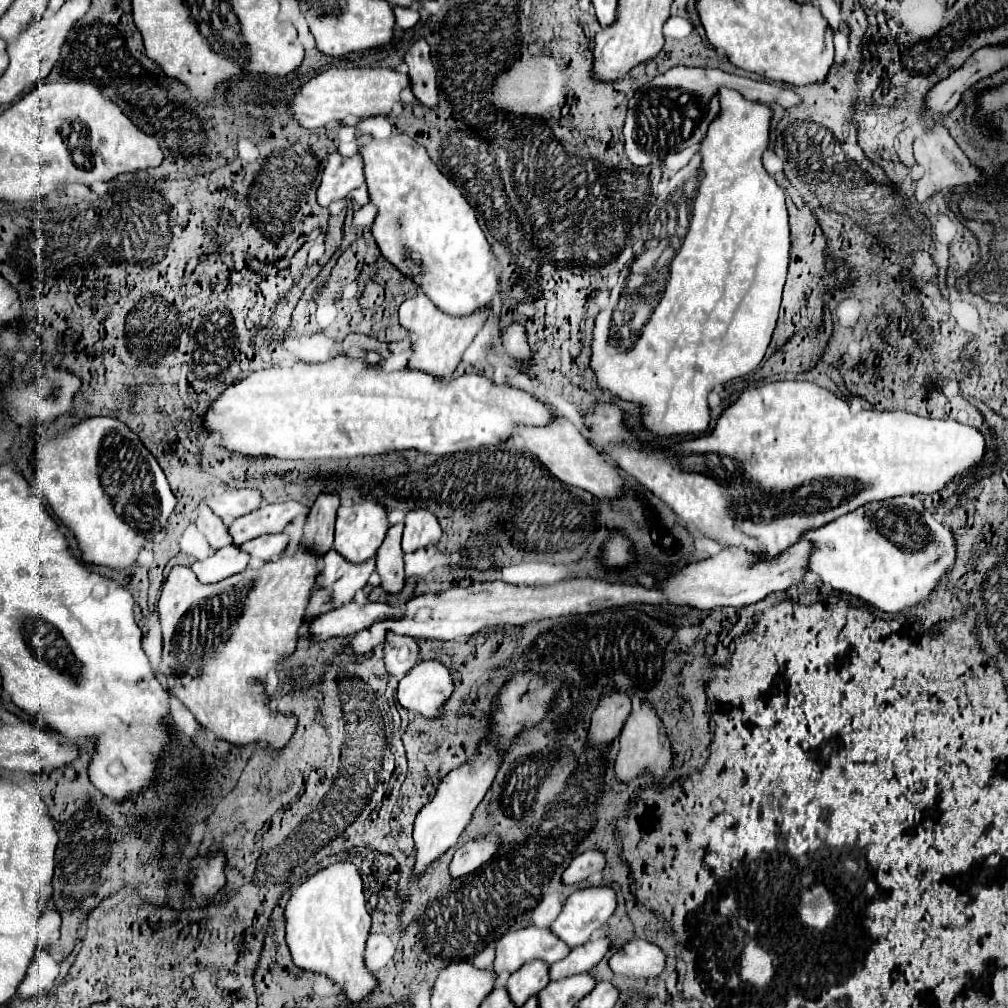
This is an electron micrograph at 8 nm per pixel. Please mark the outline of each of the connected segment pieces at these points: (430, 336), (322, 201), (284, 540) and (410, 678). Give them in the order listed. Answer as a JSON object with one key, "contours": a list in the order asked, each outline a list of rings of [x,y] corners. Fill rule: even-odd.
{"contours":[[[[425,294],[407,298],[399,306],[399,322],[403,328],[411,332],[411,336],[415,336],[415,342],[413,342],[415,354],[409,360],[409,368],[417,368],[439,378],[451,376],[457,364],[461,362],[463,352],[467,350],[467,346],[473,342],[473,338],[489,318],[489,312],[491,312],[491,306],[485,306],[483,310],[477,310],[475,314],[469,314],[469,316],[449,316],[449,314],[443,314]]],[[[333,152],[323,170],[321,184],[317,188],[317,202],[323,208],[329,208],[331,202],[345,198],[353,188],[359,188],[365,182],[363,160],[359,154],[353,158],[343,158],[339,152]]],[[[269,534],[269,536],[259,536],[247,544],[241,544],[239,548],[245,550],[251,558],[269,562],[273,560],[277,554],[281,554],[285,550],[285,546],[289,544],[289,536],[285,534]]],[[[419,662],[403,680],[399,680],[397,700],[403,708],[421,714],[427,720],[443,716],[443,706],[453,694],[453,678],[441,662]]]]}

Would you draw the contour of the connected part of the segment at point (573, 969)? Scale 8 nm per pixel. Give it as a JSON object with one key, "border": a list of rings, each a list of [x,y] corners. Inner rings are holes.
{"border":[[[602,929],[595,931],[585,944],[573,948],[567,958],[551,964],[551,980],[589,972],[603,960],[609,948],[611,948],[611,940],[607,938],[605,931]]]}

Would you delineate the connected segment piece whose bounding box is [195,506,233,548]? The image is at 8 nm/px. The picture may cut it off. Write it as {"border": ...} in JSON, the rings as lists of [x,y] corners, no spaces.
{"border":[[[201,506],[195,524],[197,524],[197,530],[209,540],[209,544],[213,548],[223,548],[223,546],[233,544],[231,534],[227,534],[227,526],[223,524],[223,520],[219,516],[213,514],[213,510],[209,506]]]}

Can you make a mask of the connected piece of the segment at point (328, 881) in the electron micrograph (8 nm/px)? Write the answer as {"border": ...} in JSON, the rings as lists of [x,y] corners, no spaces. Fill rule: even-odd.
{"border":[[[331,864],[317,870],[301,884],[293,886],[283,914],[285,942],[291,950],[293,962],[299,968],[329,976],[333,982],[341,984],[351,1002],[359,1002],[377,986],[375,976],[369,974],[363,964],[363,950],[371,928],[371,916],[365,904],[363,880],[355,864]]]}

